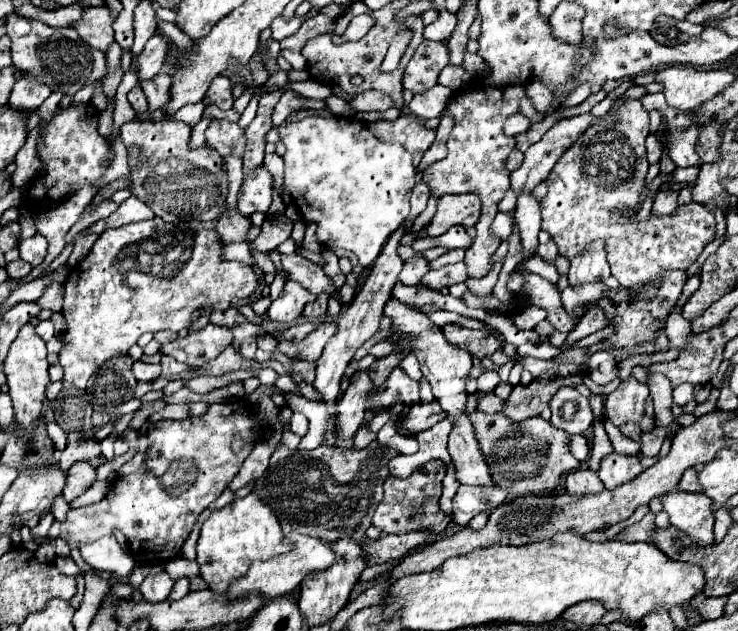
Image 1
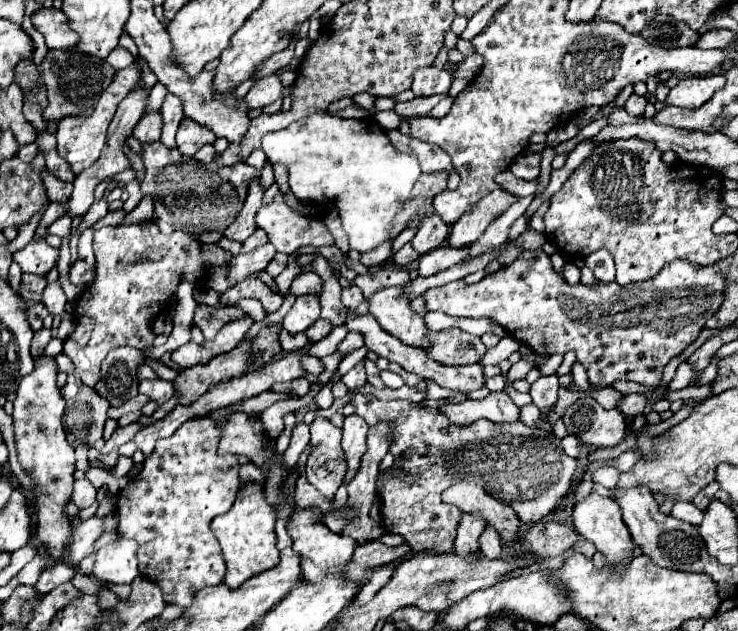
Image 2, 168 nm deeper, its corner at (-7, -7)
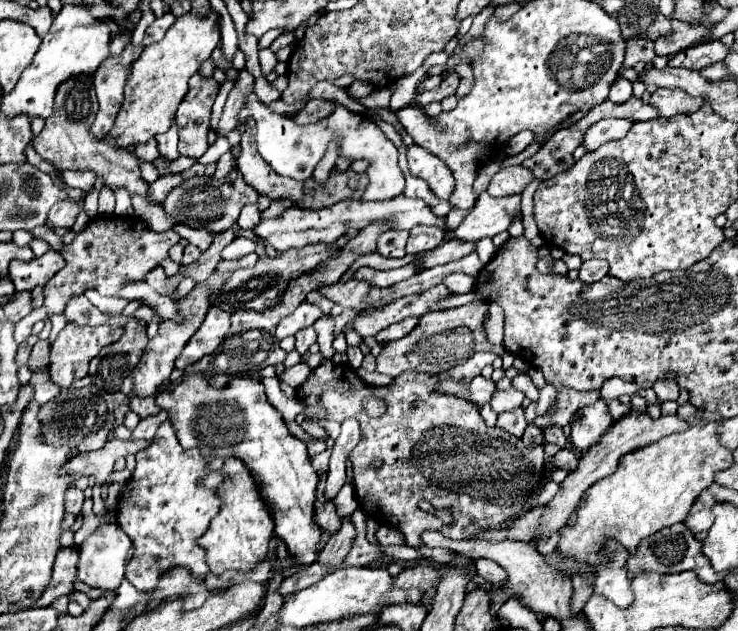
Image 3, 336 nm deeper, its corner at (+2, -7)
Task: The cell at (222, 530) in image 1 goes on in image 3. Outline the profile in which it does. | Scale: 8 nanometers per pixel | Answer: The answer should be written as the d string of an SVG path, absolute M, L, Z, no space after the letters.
M225 457L223 467L223 483L215 489L217 497L223 499L221 511L211 521L205 535L197 539L197 545L207 553L205 559L213 575L221 575L225 569L253 569L265 559L269 539L273 535L271 511L265 507L265 503L261 503L261 493L257 491L253 475L249 475L249 467L245 467L245 463L241 463L237 457Z

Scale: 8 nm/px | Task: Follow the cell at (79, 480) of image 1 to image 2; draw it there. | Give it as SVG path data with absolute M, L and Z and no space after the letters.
M76 479L72 491L72 503L78 509L86 509L96 501L96 487L88 479Z

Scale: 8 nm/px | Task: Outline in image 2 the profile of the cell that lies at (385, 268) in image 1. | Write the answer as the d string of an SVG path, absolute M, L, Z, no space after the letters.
M316 417L310 425L312 453L306 461L308 481L326 497L334 497L338 485L346 475L346 459L342 459L340 437L342 429L332 425L330 419Z

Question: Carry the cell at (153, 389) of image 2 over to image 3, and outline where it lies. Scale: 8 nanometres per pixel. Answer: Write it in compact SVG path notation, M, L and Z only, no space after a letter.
M135 397L135 399L131 399L131 411L133 413L137 413L141 419L145 419L145 417L149 417L149 415L157 415L161 409L155 405L155 397L145 397L145 399L139 399L139 397Z

